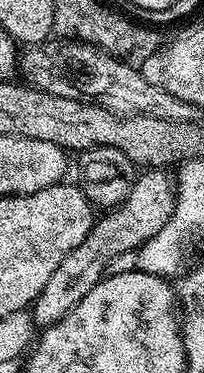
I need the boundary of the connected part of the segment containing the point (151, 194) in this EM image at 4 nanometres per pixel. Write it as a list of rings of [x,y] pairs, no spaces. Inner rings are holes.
[[[166,168],[140,172],[134,178],[131,190],[124,201],[115,208],[108,208],[96,220],[89,235],[85,235],[85,239],[81,239],[81,243],[77,243],[77,247],[73,247],[73,251],[69,251],[69,255],[61,259],[57,271],[49,275],[45,291],[41,291],[33,306],[36,326],[46,327],[52,325],[54,321],[60,321],[74,305],[85,299],[85,295],[89,295],[89,291],[93,291],[97,282],[103,280],[108,272],[107,265],[113,264],[118,257],[125,256],[130,249],[131,252],[137,251],[153,235],[157,235],[157,231],[165,227],[165,223],[169,223],[175,210],[177,185],[172,174],[170,177],[167,173],[170,172]]]

